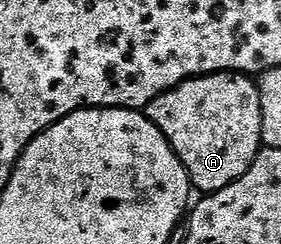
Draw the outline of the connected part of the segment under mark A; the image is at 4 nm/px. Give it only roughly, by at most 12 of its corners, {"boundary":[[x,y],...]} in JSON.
{"boundary":[[196,76],[153,98],[192,189],[225,190],[263,143],[259,85]]}

